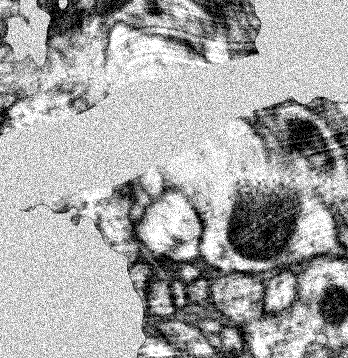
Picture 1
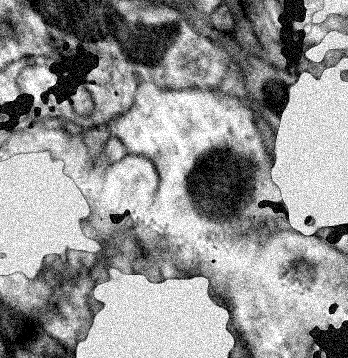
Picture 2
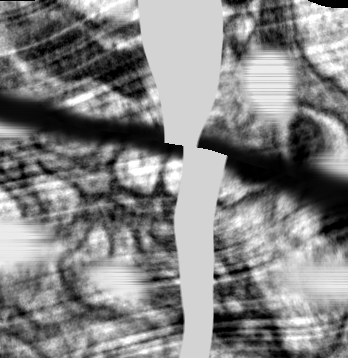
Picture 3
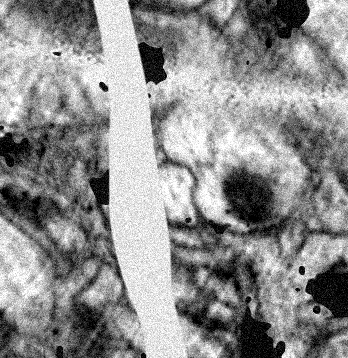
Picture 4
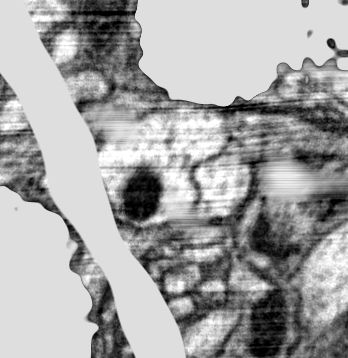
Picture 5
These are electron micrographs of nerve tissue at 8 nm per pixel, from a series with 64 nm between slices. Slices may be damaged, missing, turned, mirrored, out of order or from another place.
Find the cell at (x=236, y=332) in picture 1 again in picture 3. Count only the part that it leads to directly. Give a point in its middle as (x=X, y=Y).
(x=219, y=267)

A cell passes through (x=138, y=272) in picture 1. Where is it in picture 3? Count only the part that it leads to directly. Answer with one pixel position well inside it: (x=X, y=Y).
(x=96, y=247)

